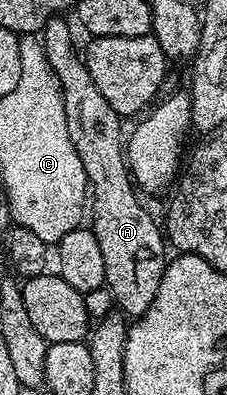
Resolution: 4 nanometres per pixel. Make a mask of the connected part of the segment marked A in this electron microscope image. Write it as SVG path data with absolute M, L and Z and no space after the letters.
M53 18L43 26L43 52L63 91L69 141L73 141L73 149L77 149L77 157L81 157L81 165L87 174L89 230L97 237L97 245L101 245L107 278L105 286L111 290L115 306L122 314L138 317L153 305L153 297L157 297L161 277L169 262L165 231L160 224L159 227L155 224L154 217L143 208L144 200L137 194L125 158L125 131L123 135L123 127L119 124L122 123L121 116L109 101L105 101L101 89L93 85L84 56L75 55L75 39L71 36L70 25L63 19L66 18Z

